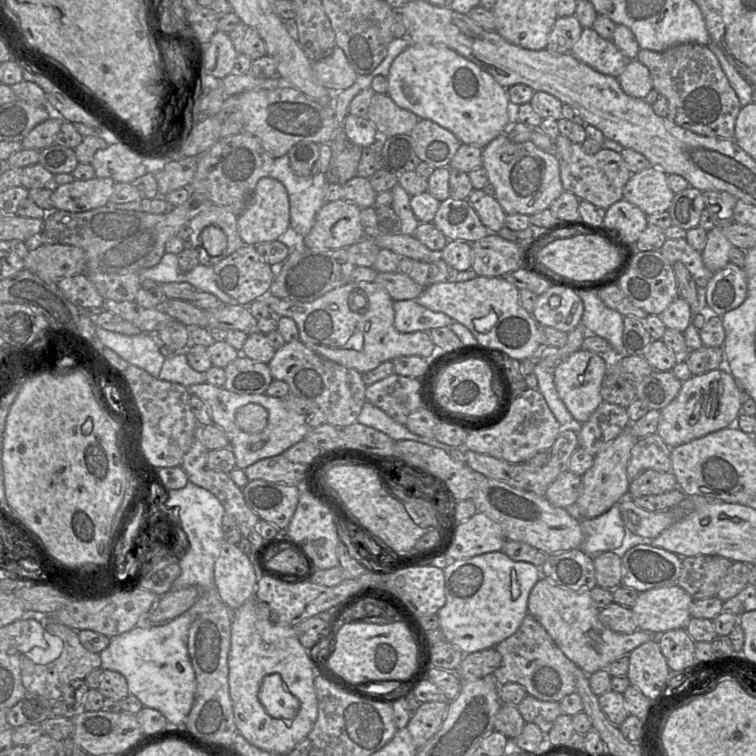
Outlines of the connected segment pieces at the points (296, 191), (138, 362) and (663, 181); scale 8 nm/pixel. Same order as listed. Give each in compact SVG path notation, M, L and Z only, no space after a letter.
M286 154L274 159L269 177L280 181L287 190L290 212L288 234L302 245L302 238L310 231L317 212L325 203L328 183L325 173L298 176L292 171Z
M96 326L95 331L101 343L117 353L129 365L135 365L153 377L159 376L165 357L159 351L156 335L124 335L100 326Z
M653 166L632 173L623 191L623 199L646 215L667 211L674 195L667 184L667 174Z

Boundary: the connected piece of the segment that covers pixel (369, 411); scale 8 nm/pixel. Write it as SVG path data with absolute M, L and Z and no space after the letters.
M365 401L357 422L370 426L390 436L393 440L414 440L435 446L449 453L451 446L438 441L435 438L419 436L411 432L404 424L400 424L392 419L383 410Z

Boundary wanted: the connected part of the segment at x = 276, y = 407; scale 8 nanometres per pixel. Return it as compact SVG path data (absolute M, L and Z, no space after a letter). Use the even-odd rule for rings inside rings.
M207 382L187 388L209 408L212 423L220 427L235 456L236 468L246 469L258 460L282 454L304 439L311 427L282 398L263 394L240 395Z

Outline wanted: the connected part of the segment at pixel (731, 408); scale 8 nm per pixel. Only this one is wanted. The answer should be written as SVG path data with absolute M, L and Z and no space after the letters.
M719 368L719 369L708 371L708 372L703 373L703 374L694 375L694 376L692 375L687 381L682 382L681 389L678 392L678 394L676 395L676 397L660 411L660 418L659 418L658 428L657 428L656 433L663 439L663 441L670 448L674 448L674 447L677 447L679 445L688 443L692 440L701 438L701 437L703 437L709 433L727 428L727 427L732 426L736 423L736 420L742 411L741 410L742 403L745 401L746 398L750 398L750 397L746 396L746 394L739 387L737 381L734 379L734 377L731 375L731 373L728 372L726 369Z

